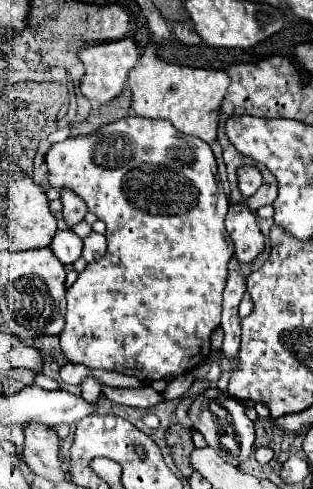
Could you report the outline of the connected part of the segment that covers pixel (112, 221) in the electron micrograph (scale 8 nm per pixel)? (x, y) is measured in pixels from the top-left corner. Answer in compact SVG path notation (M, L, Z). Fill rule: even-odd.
M123 117L111 125L101 127L91 135L69 137L61 143L53 143L45 155L45 163L49 167L49 185L57 191L69 189L83 197L89 213L97 215L97 219L105 221L107 225L107 255L99 261L87 265L83 273L79 273L73 287L67 291L67 315L65 327L61 331L61 351L73 363L81 363L89 369L107 369L117 371L123 375L137 377L143 385L151 385L157 379L173 379L183 373L193 371L209 361L209 347L211 347L211 331L221 325L221 295L227 285L227 265L233 257L233 241L225 231L225 209L229 203L225 201L219 181L217 181L217 163L211 147L197 137L183 135L175 131L175 127L163 119L147 119L147 117Z

